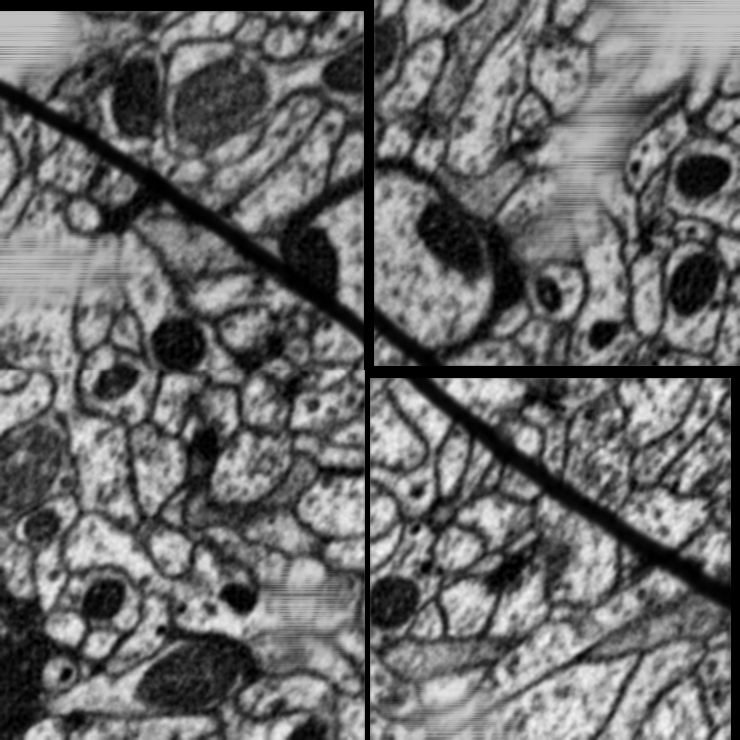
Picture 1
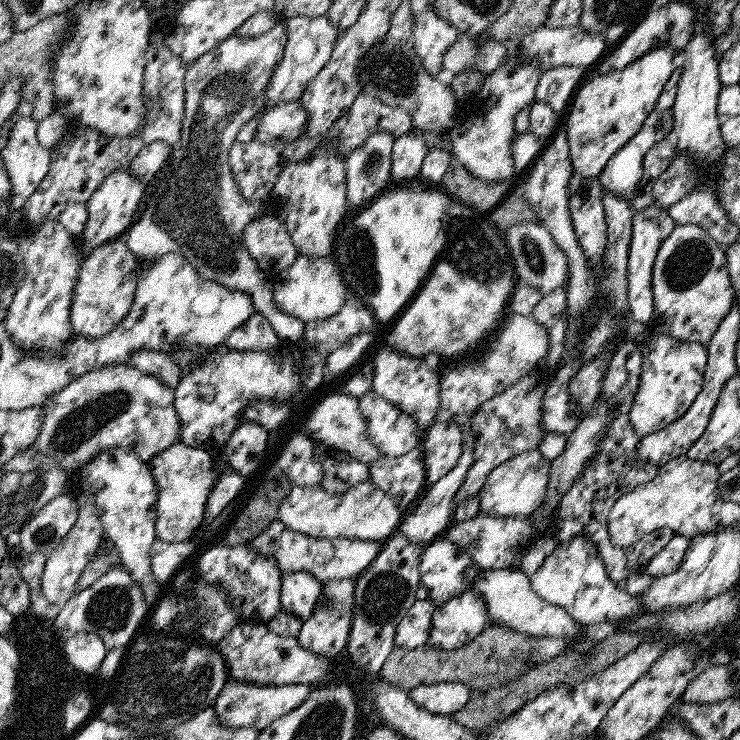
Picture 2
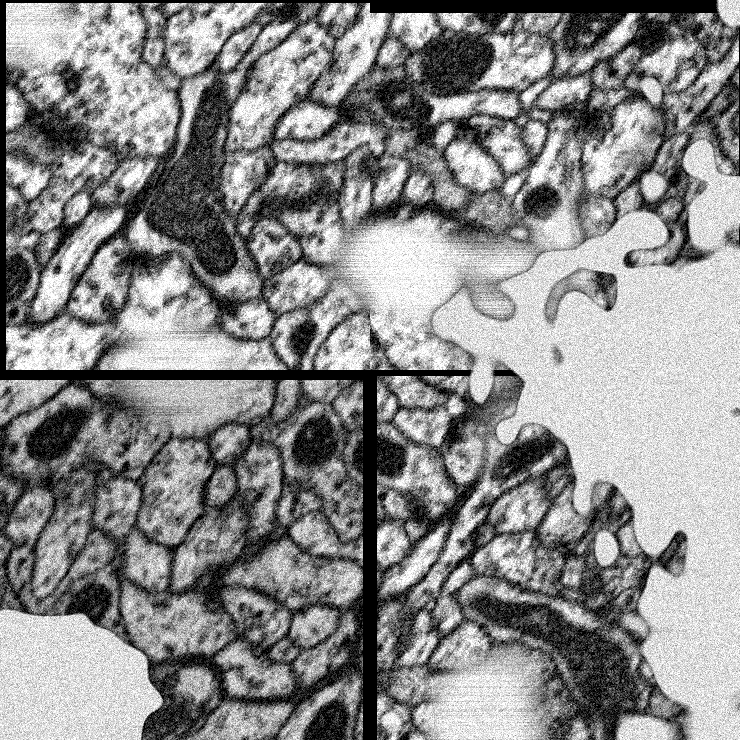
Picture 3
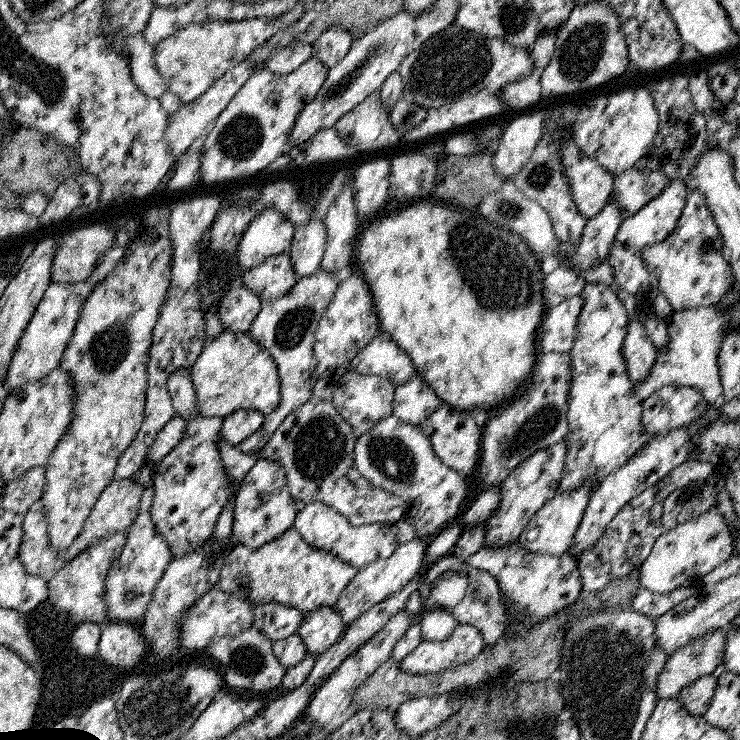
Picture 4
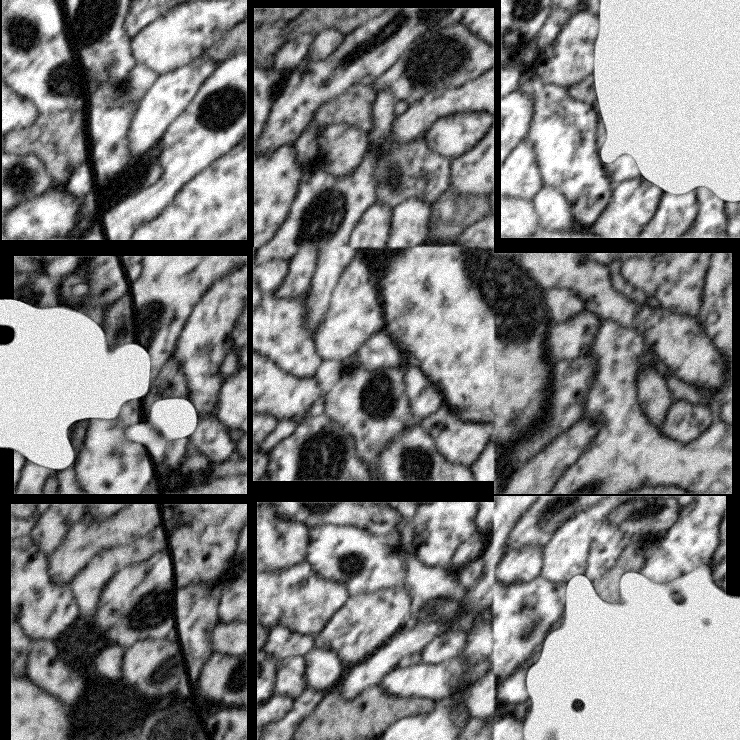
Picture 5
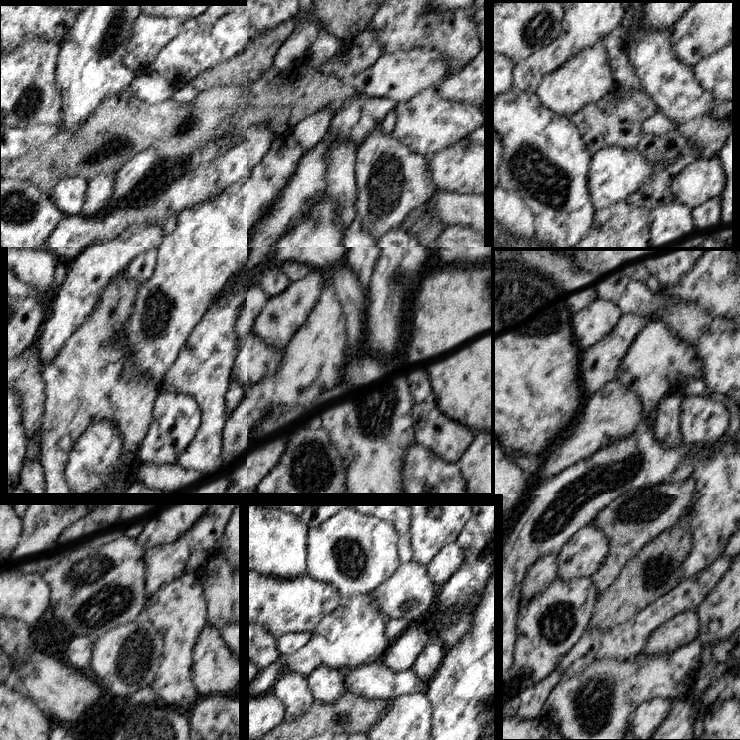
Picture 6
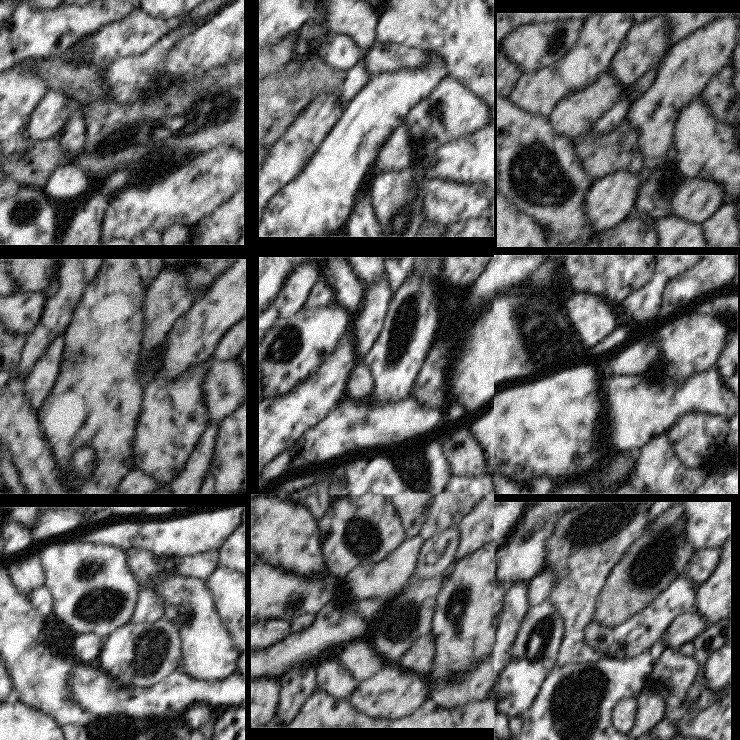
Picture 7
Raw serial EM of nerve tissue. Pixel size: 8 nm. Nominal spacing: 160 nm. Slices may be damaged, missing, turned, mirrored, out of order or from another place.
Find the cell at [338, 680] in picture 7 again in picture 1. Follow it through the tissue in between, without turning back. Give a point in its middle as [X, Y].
[307, 574]

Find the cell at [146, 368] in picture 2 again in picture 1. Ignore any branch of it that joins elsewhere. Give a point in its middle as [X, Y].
[126, 333]

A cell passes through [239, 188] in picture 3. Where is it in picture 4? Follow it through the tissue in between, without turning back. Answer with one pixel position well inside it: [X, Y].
[179, 339]

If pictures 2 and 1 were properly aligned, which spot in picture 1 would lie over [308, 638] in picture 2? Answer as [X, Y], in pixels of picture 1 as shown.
[316, 633]

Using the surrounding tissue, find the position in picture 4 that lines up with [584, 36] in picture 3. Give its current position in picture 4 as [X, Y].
[591, 42]

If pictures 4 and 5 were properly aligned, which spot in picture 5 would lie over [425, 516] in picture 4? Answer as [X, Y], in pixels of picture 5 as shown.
[431, 534]

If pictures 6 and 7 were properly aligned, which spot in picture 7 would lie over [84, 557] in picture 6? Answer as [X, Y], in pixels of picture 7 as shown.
[91, 557]

